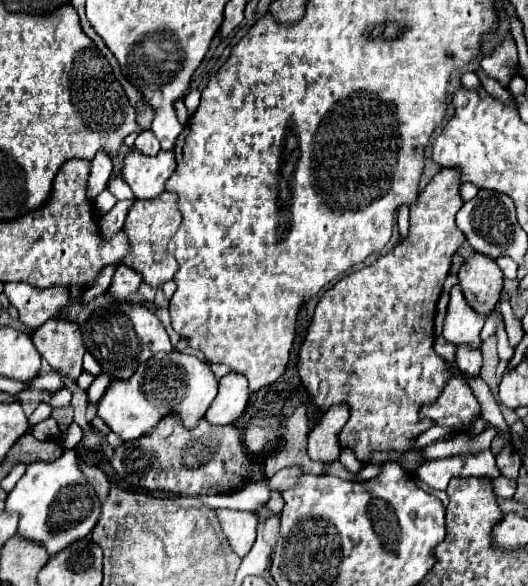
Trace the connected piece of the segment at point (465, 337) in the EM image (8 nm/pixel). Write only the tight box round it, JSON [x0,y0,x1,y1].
[442,284,484,348]

